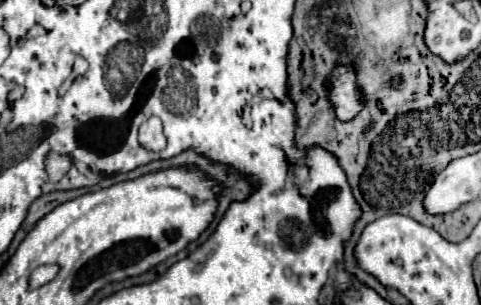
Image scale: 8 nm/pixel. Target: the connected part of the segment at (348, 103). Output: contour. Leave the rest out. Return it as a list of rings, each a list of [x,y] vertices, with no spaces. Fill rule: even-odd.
[[[335,69],[331,77],[331,85],[333,85],[333,103],[337,107],[337,115],[343,121],[351,119],[359,111],[353,69]]]

